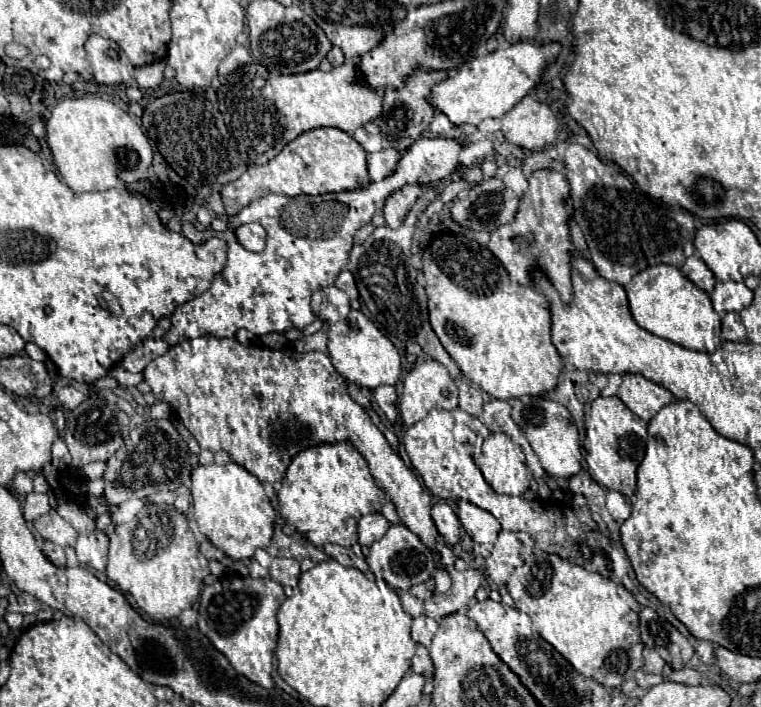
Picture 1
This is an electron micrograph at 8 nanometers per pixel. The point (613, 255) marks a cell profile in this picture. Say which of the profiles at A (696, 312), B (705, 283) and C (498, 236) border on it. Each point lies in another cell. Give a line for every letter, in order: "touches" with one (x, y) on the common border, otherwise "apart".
A: touches (652, 265)
B: touches (687, 258)
C: touches (569, 193)

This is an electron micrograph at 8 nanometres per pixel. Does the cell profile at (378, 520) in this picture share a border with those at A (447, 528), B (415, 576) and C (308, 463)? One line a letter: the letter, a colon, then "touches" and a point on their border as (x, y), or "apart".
A: apart
B: touches (382, 537)
C: touches (358, 523)

